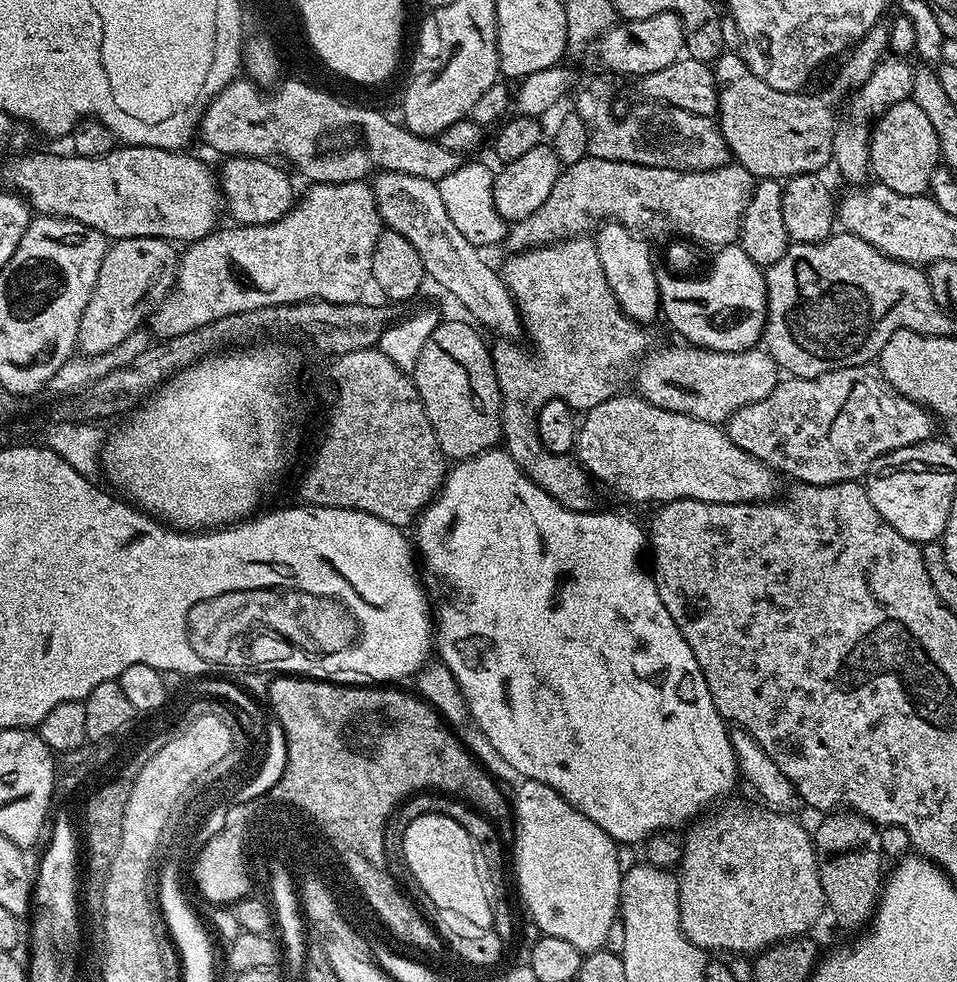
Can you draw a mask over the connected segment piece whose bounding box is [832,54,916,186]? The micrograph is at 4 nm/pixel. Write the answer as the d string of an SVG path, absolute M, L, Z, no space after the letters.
M892 54L880 61L879 66L870 74L870 78L861 88L851 93L847 101L848 113L836 125L834 146L832 147L832 164L840 171L840 176L852 186L860 186L869 179L872 158L872 130L877 120L890 106L909 99L916 81L916 68L911 59L900 54Z

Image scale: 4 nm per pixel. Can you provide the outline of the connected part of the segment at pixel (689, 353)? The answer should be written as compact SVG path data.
M760 346L741 352L680 347L684 348L653 351L639 361L634 372L635 391L646 402L662 406L662 410L674 410L702 422L723 425L735 412L742 410L742 406L766 398L782 379L781 369L777 368L774 358Z

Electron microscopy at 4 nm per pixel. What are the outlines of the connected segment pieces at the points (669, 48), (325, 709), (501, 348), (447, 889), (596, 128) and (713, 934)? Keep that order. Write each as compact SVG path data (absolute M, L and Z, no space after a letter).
M663 12L641 20L617 22L600 37L599 48L601 62L612 72L621 72L624 76L634 78L652 74L682 56L684 31L680 25L680 17L675 12Z
M280 674L273 680L276 681L268 688L268 700L272 703L270 712L276 717L284 731L285 749L289 752L288 772L285 773L284 780L281 780L275 793L279 796L291 797L297 804L309 807L309 811L313 811L313 815L320 816L322 821L326 822L329 833L333 840L339 844L339 848L344 848L344 852L348 852L348 856L352 856L352 860L356 860L356 868L364 868L364 864L368 864L368 868L380 868L380 839L384 837L388 821L391 820L406 798L413 797L417 793L427 793L429 789L449 797L455 797L457 800L464 801L469 807L475 808L481 815L488 818L501 837L508 838L513 835L514 808L509 797L508 800L504 797L503 790L492 781L491 774L464 749L463 742L452 733L455 731L446 726L440 713L427 700L411 691L409 691L410 693L399 692L396 689L399 687L396 686L353 686L352 684L337 684L330 680L313 680L299 674Z
M587 235L574 236L555 244L526 248L523 252L511 253L507 258L509 260L502 267L502 279L516 301L516 310L520 313L526 336L528 332L532 349L523 352L516 342L508 338L497 339L497 344L493 343L490 348L500 391L502 448L534 483L550 494L550 498L575 512L587 512L597 507L594 481L579 460L571 455L555 456L542 446L538 438L538 414L546 402L559 400L568 394L564 392L588 392L589 405L601 404L611 396L621 395L627 384L629 387L630 369L649 351L648 336L644 333L647 331L620 308L616 295L606 282L602 262L598 262L595 239Z
M426 813L410 821L404 840L409 873L426 890L436 907L454 910L465 925L490 928L494 924L494 915L488 892L484 889L486 880L482 875L482 864L472 859L472 850L467 848L463 832L456 829L457 824L451 818L436 813Z
M596 76L578 88L574 110L588 127L589 156L687 172L705 172L729 163L728 143L711 116L695 116L669 104L640 102L619 120L612 113L612 88L602 77Z
M727 804L720 806L725 808L717 807L701 815L684 836L684 853L678 865L680 930L695 948L709 953L759 954L772 944L807 933L804 931L820 915L825 915L820 863L816 861L816 845L809 829L807 832L795 820L795 815L767 806L755 808L752 804Z

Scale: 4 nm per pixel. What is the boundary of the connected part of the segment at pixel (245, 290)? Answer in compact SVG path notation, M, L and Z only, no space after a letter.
M355 180L345 184L312 184L309 192L299 197L292 208L282 218L278 218L272 224L245 224L243 226L231 226L232 228L221 227L219 230L211 232L210 235L202 237L200 240L193 240L187 245L188 248L178 260L176 270L176 284L168 291L165 300L156 305L151 317L151 331L157 341L163 342L172 340L175 336L190 334L190 330L198 330L218 318L226 318L234 314L243 312L253 312L259 308L273 308L279 304L302 304L314 300L325 300L335 304L359 304L365 299L364 291L370 288L372 278L372 259L374 258L374 242L378 242L382 231L382 221L380 211L376 205L376 199L371 187L364 180Z

